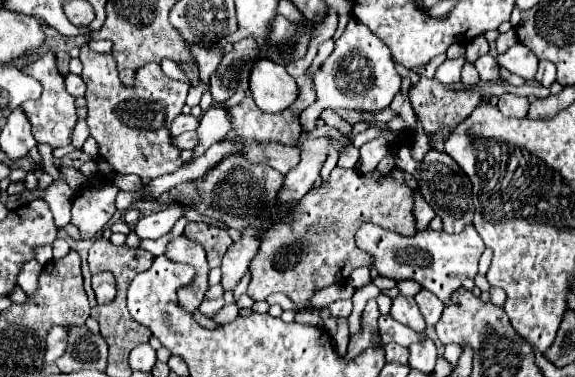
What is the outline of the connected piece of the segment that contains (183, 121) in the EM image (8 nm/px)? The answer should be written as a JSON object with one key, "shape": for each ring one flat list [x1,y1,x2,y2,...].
{"shape":[[181,113,179,117,175,117,175,121,171,123,171,135,181,135,185,131,195,131,199,125,199,119,193,117,191,113]]}

